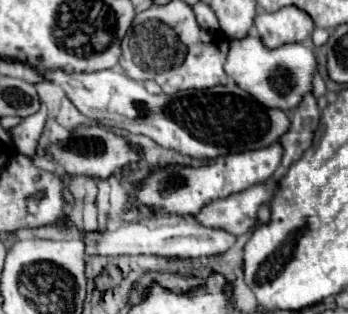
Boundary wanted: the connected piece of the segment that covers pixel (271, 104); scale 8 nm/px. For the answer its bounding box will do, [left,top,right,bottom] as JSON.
[224,36,316,112]

